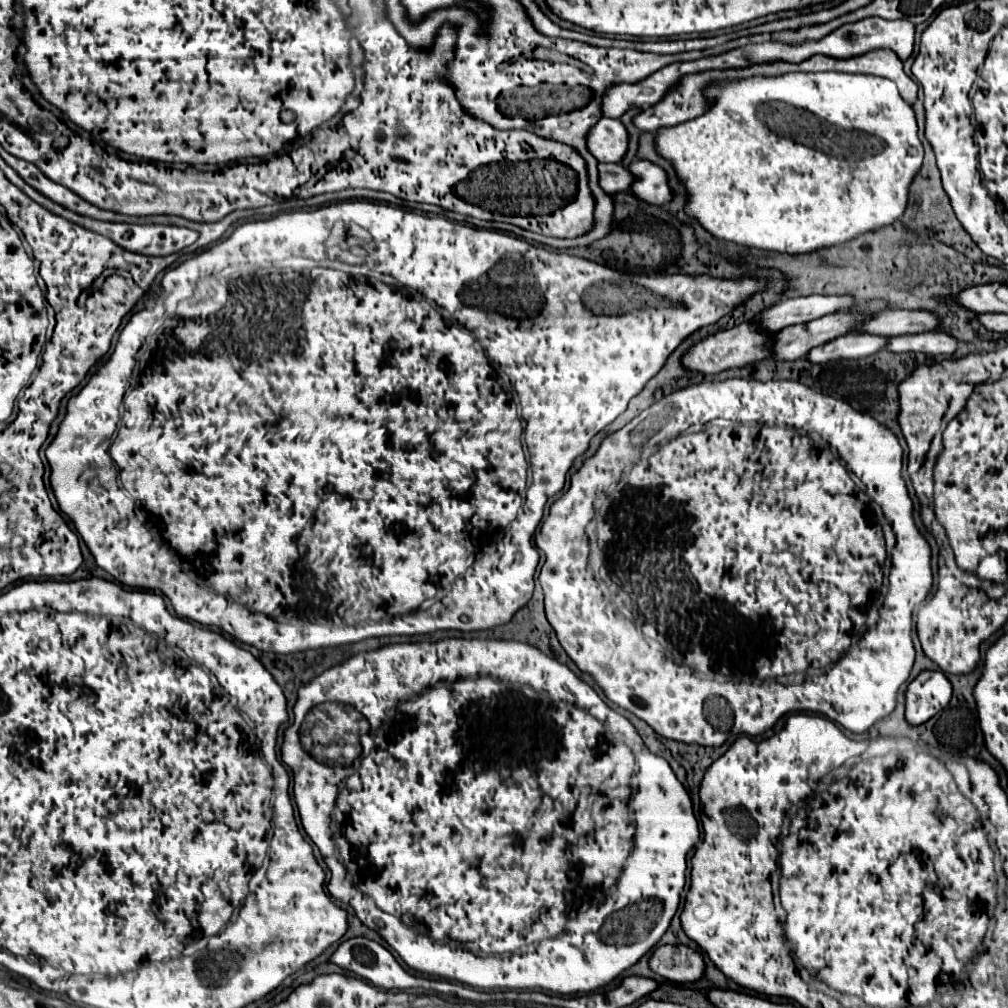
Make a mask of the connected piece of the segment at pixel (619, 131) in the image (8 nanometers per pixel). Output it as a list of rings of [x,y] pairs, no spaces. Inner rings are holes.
[[[600,118],[588,134],[588,150],[598,162],[620,162],[628,152],[626,126],[614,118]]]

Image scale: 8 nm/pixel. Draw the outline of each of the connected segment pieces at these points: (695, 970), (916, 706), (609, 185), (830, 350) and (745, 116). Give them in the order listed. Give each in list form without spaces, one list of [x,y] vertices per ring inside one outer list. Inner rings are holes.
[[[684,944],[678,946],[658,946],[650,958],[650,968],[666,980],[672,982],[698,982],[704,972],[704,956]]]
[[[940,670],[920,672],[906,688],[906,722],[920,726],[940,712],[952,696],[952,684]]]
[[[600,164],[600,186],[608,194],[626,192],[634,184],[634,174],[622,164]]]
[[[852,332],[846,336],[834,338],[832,342],[822,344],[818,348],[812,348],[808,354],[808,360],[814,364],[824,364],[828,360],[840,360],[840,358],[864,358],[884,350],[886,342],[890,342],[890,338],[880,338],[878,334]]]
[[[816,72],[816,74],[784,74],[776,78],[748,78],[748,80],[732,80],[732,82],[718,82],[706,90],[708,98],[714,98],[714,106],[694,120],[678,124],[674,128],[658,130],[656,134],[656,150],[664,158],[668,158],[680,180],[688,190],[688,206],[686,212],[716,238],[724,238],[736,244],[744,244],[750,248],[760,250],[774,250],[786,254],[806,254],[814,252],[824,246],[832,246],[836,242],[846,242],[858,234],[868,230],[892,224],[898,220],[906,208],[908,200],[908,186],[912,176],[920,170],[924,148],[918,138],[918,124],[914,110],[900,98],[898,88],[894,82],[880,78],[880,76],[866,76],[866,74],[842,74],[842,72]]]

